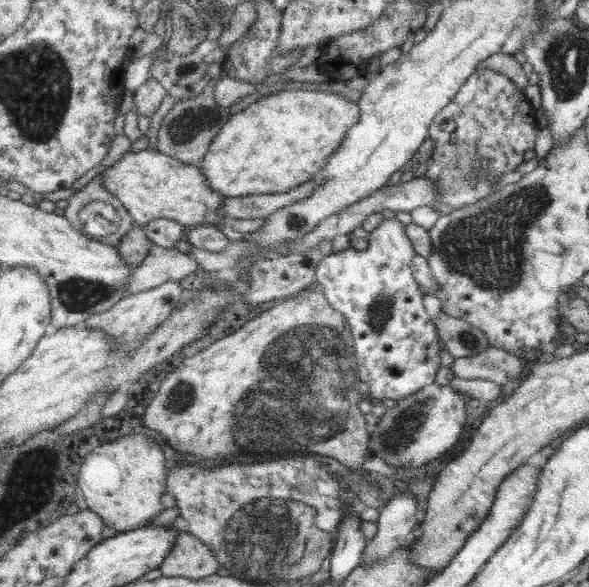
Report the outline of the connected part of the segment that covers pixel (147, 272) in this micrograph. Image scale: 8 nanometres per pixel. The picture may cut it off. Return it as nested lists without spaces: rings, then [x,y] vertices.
[[[153,242],[150,256],[142,266],[133,269],[133,276],[127,282],[129,295],[152,290],[174,280],[184,280],[200,270],[199,262],[192,255]]]

